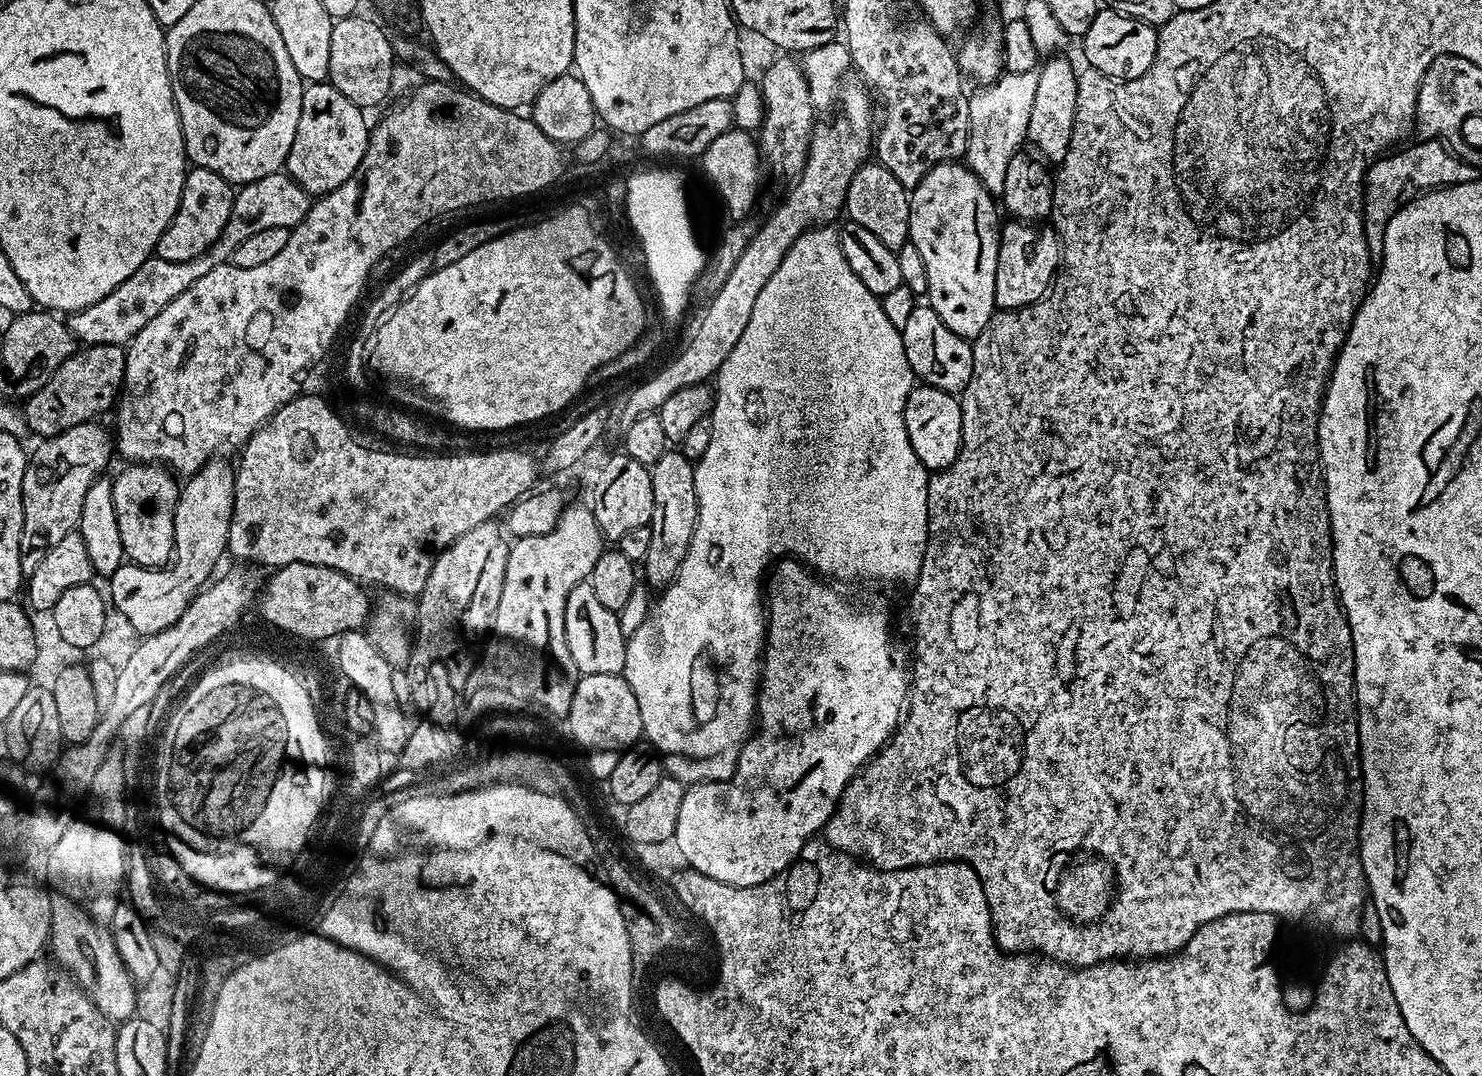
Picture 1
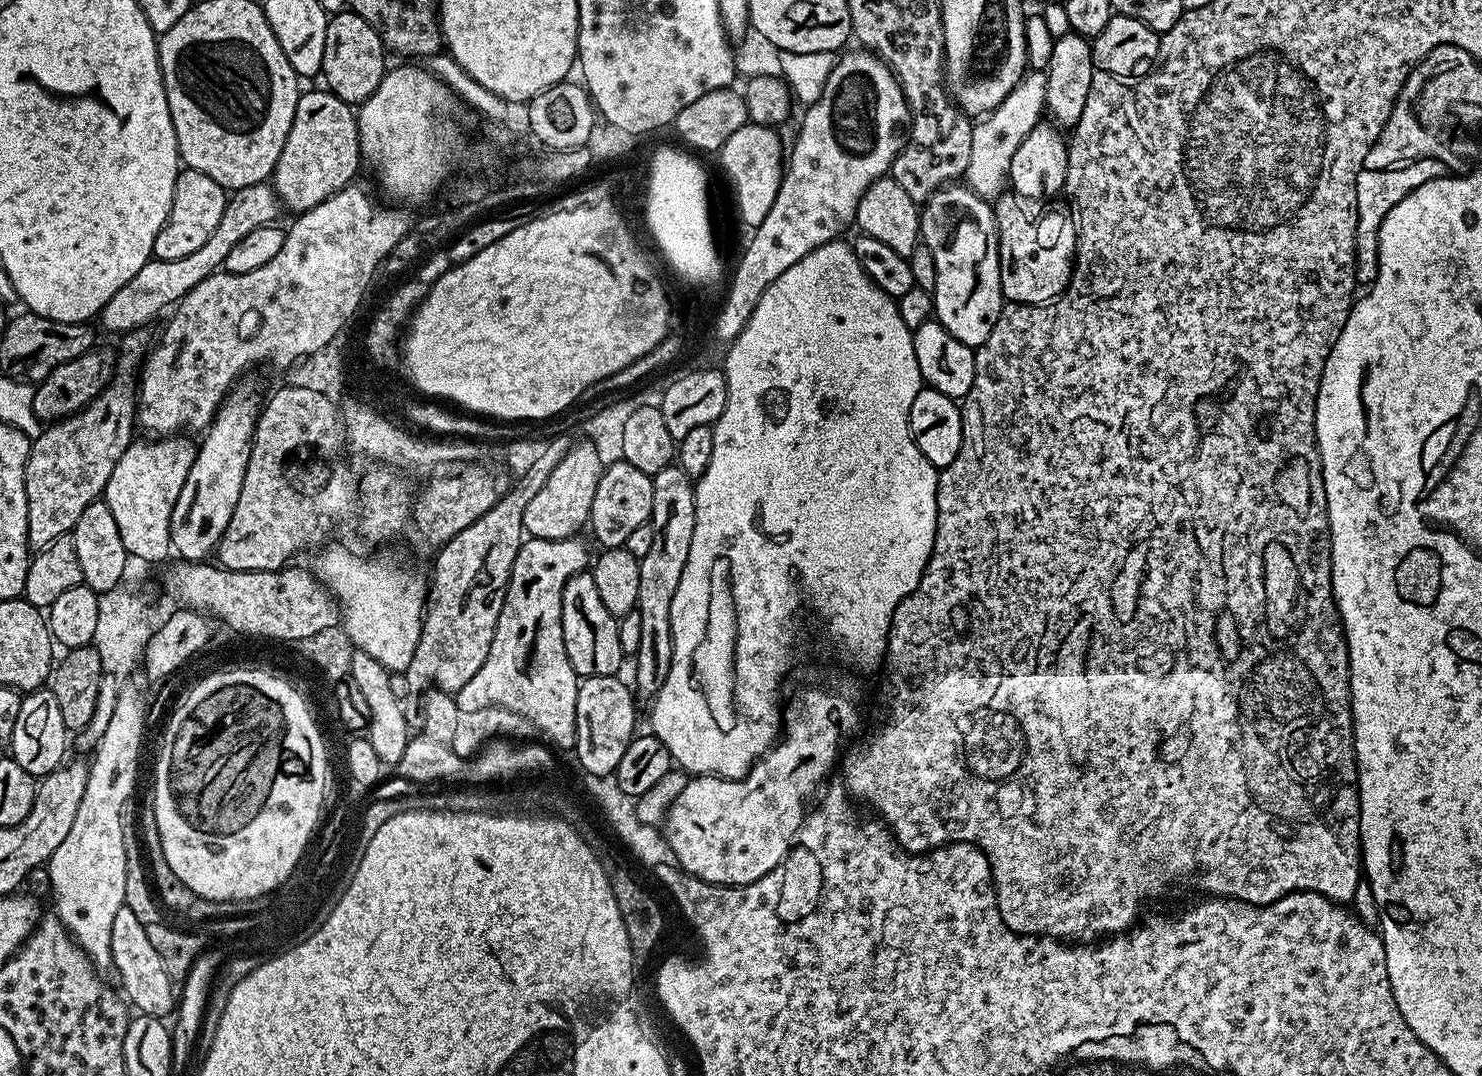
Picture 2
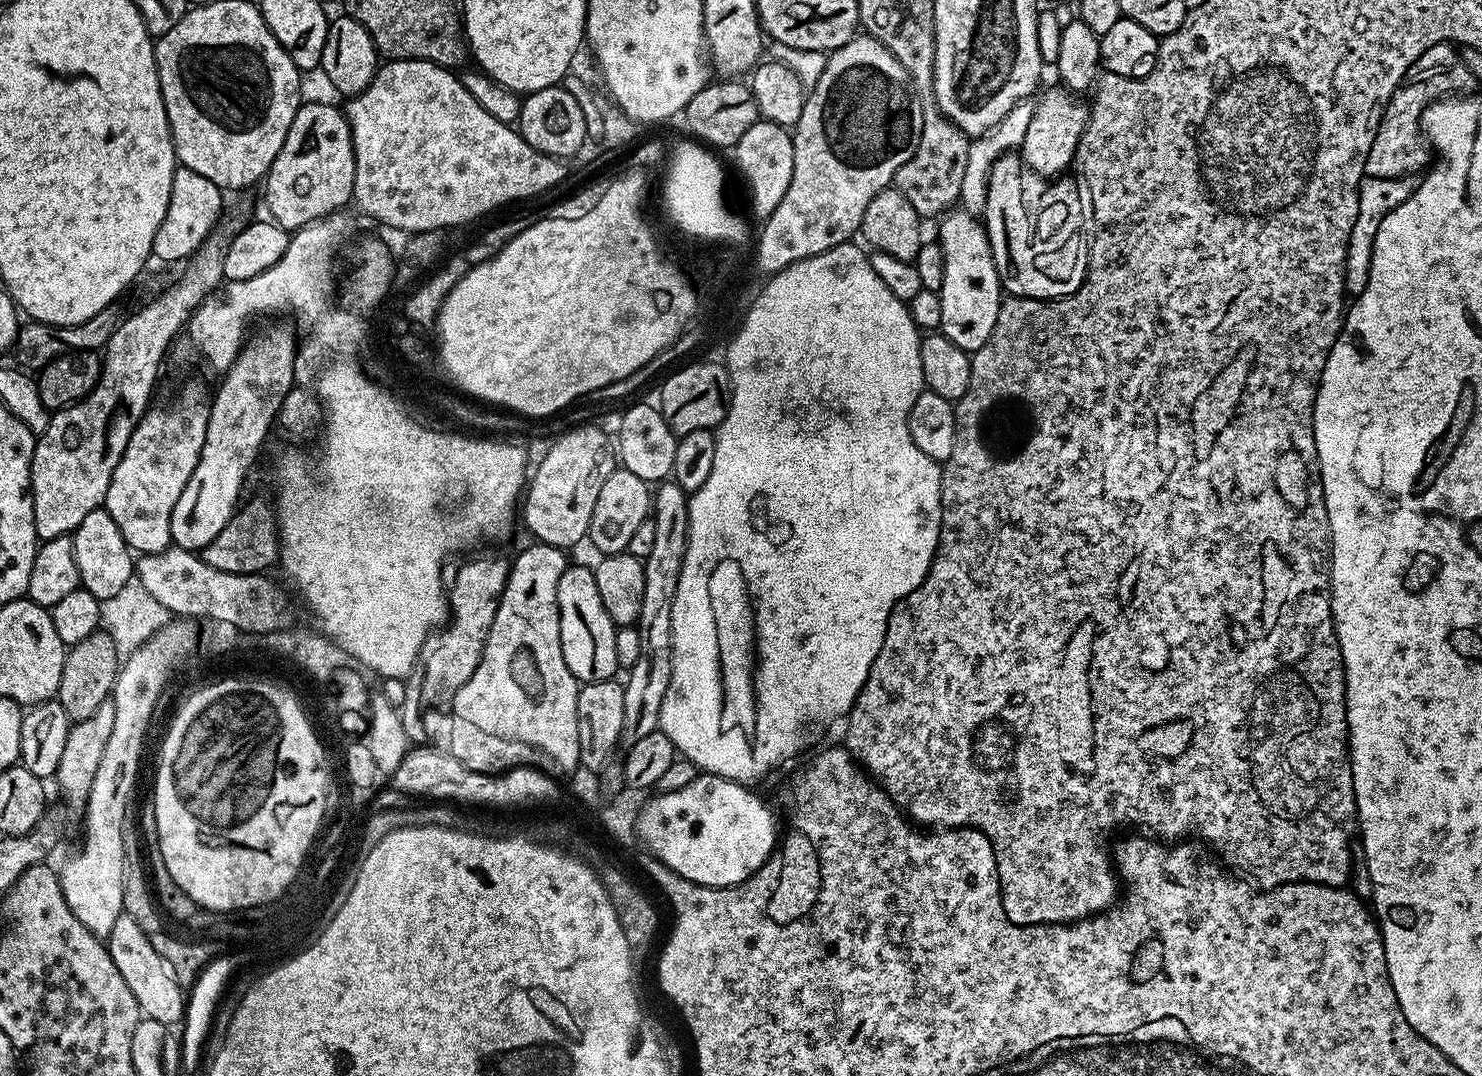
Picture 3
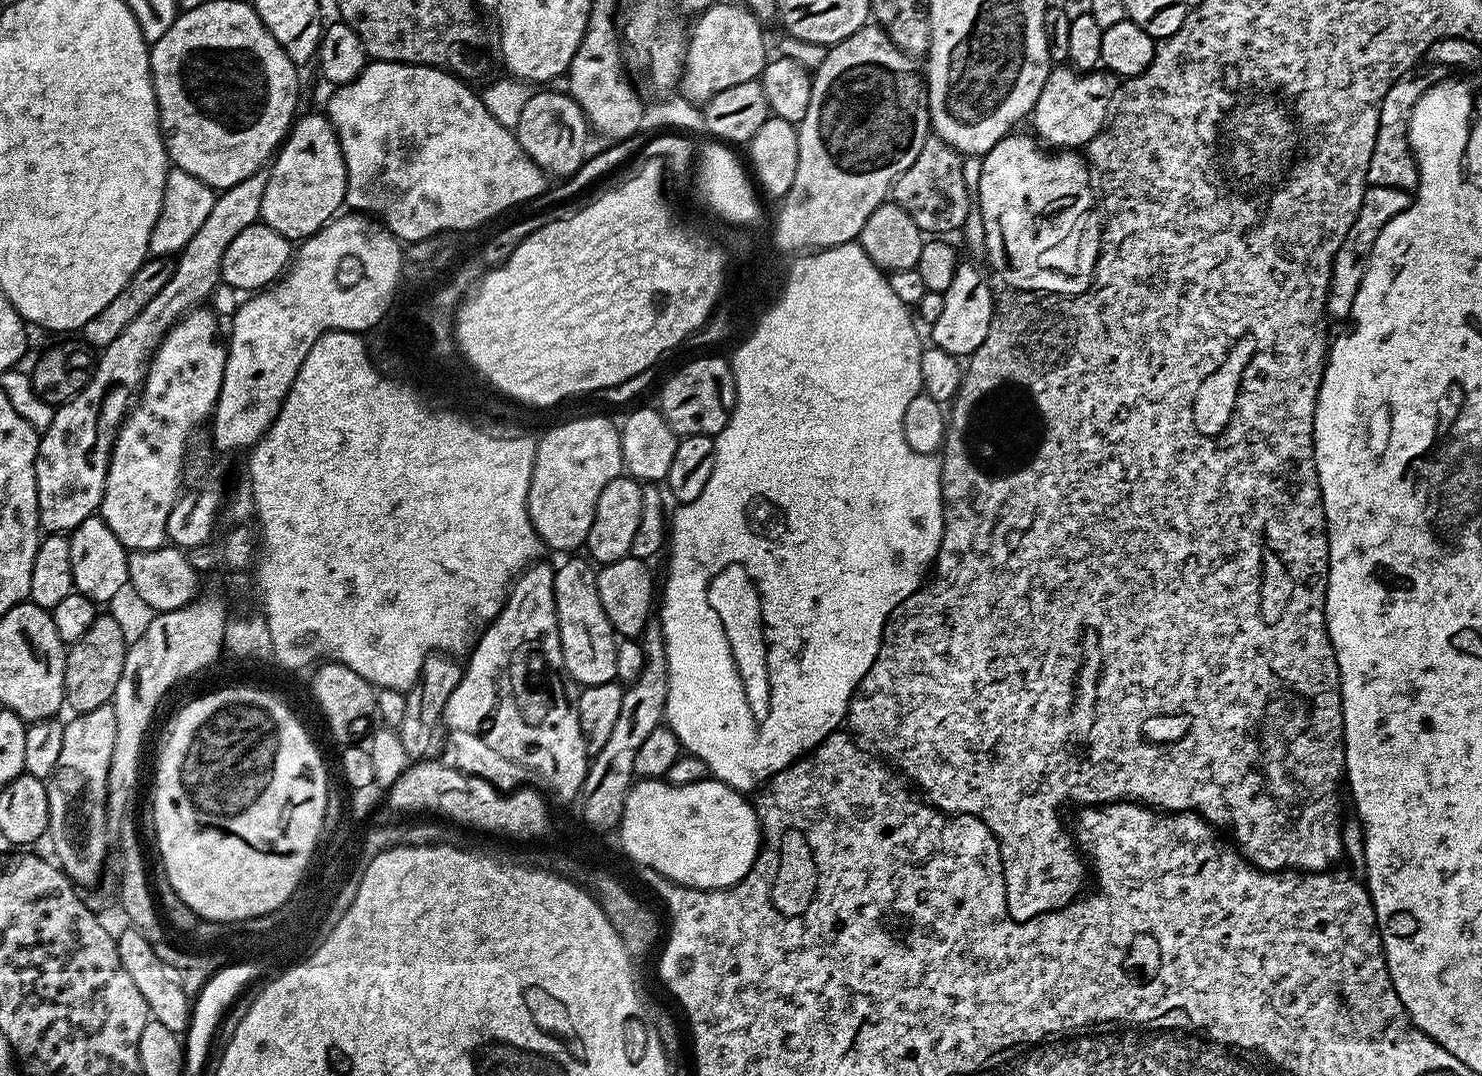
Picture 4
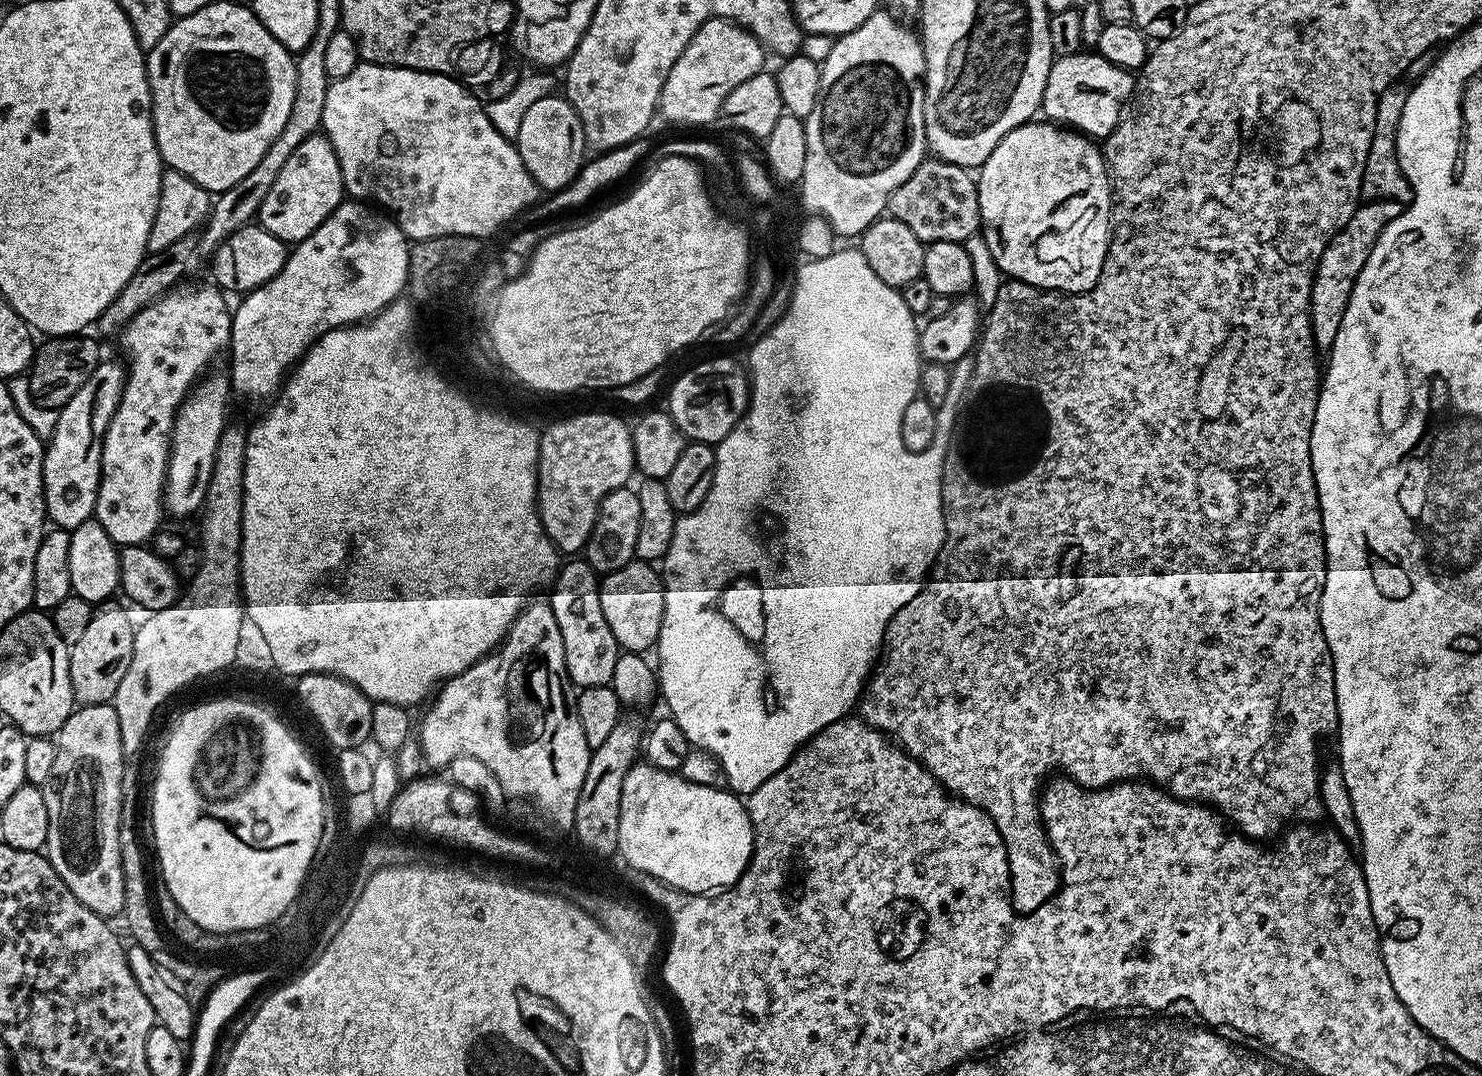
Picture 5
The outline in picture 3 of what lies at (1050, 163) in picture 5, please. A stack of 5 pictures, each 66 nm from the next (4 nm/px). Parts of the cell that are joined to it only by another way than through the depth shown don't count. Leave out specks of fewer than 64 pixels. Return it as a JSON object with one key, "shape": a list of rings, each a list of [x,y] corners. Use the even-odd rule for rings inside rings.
{"shape":[[[1005,154],[993,163],[993,166],[988,174],[988,189],[986,190],[986,206],[985,212],[982,217],[982,223],[985,230],[988,232],[988,241],[990,242],[990,250],[992,251],[992,257],[996,263],[996,269],[1000,275],[1000,282],[1003,291],[1009,296],[1025,296],[1031,300],[1055,300],[1061,296],[1071,296],[1072,293],[1078,291],[1084,284],[1084,276],[1088,273],[1088,250],[1089,245],[1084,244],[1079,240],[1076,235],[1080,232],[1080,215],[1085,215],[1086,208],[1080,205],[1080,196],[1076,193],[1076,188],[1071,184],[1070,181],[1061,179],[1059,182],[1052,182],[1048,189],[1040,196],[1040,213],[1036,216],[1036,221],[1032,224],[1032,240],[1024,240],[1024,180],[1020,177],[1020,172],[1022,173],[1022,160],[1019,155],[1016,154]]]}

